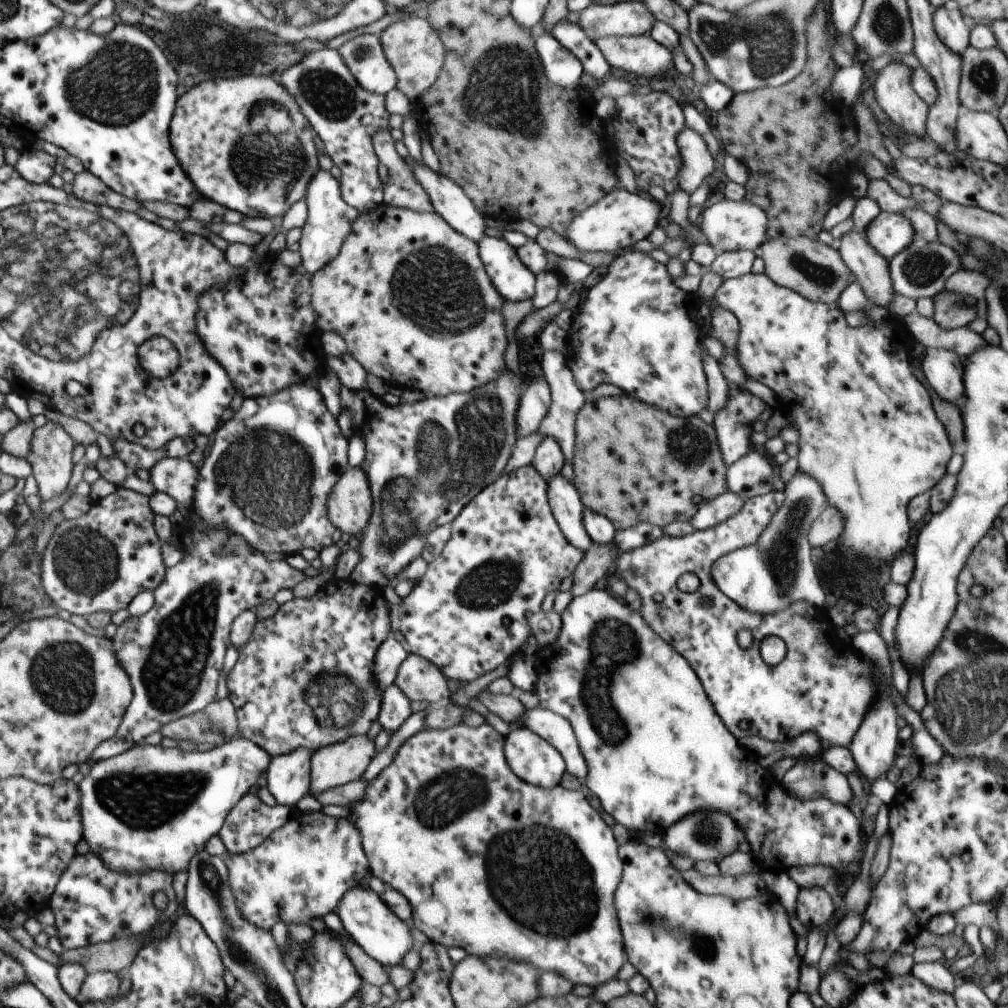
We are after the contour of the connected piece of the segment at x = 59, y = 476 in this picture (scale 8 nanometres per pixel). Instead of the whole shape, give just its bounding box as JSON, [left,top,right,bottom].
[25,421,72,501]

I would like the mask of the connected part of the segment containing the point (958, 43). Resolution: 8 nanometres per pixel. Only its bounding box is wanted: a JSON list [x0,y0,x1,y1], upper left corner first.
[933,6,971,56]

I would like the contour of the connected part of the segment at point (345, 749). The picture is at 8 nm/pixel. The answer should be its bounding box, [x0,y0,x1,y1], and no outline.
[308,734,376,796]

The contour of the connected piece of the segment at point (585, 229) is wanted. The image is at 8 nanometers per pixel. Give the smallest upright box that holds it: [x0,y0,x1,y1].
[563,182,663,252]

